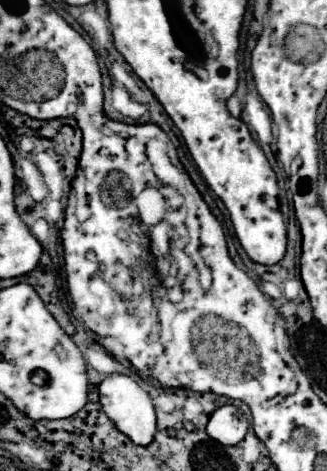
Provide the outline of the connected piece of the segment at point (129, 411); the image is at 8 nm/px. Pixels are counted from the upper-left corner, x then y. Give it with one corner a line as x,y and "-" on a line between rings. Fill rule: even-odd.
111,374
107,376
101,384
99,384
99,398
101,398
101,406
103,412
115,422
115,426
129,436
135,444
147,446
153,440
153,434
157,432
156,413
155,409
164,409
164,413
173,413
177,411
177,406
166,406
167,396
166,390
163,390
156,398
160,398
160,405
153,406
151,396
145,392
136,381
123,374

